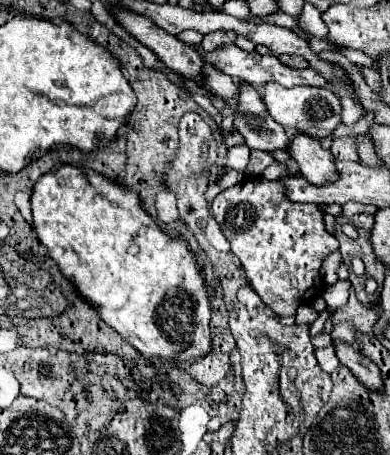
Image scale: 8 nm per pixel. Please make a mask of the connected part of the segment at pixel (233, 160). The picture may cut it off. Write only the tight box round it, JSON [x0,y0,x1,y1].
[227,145,251,171]

